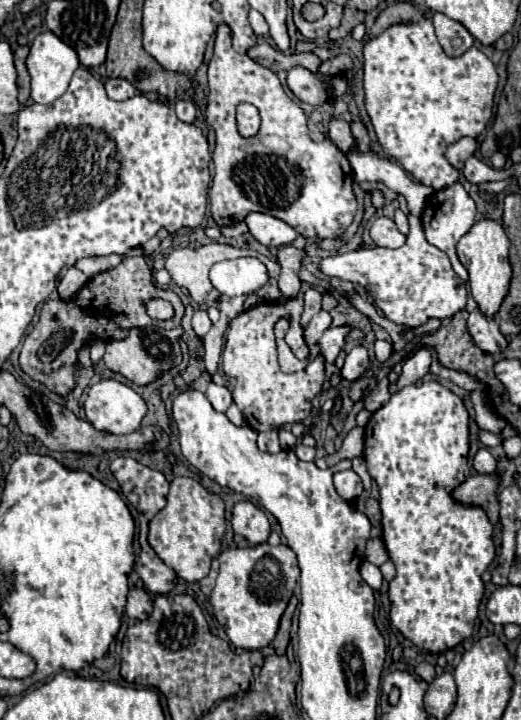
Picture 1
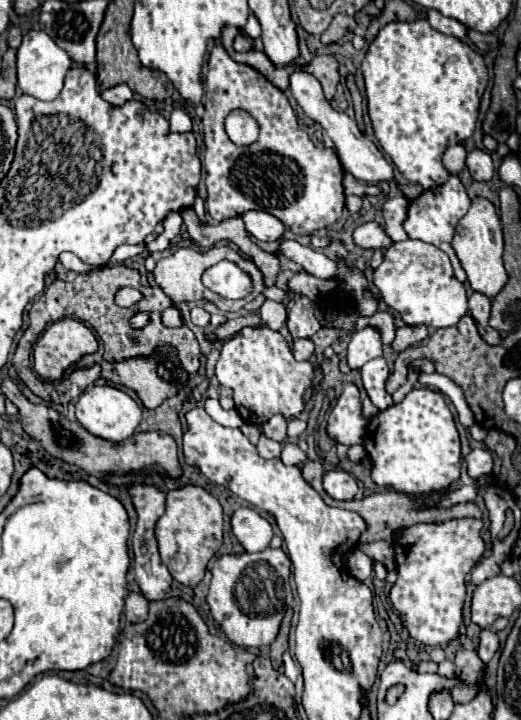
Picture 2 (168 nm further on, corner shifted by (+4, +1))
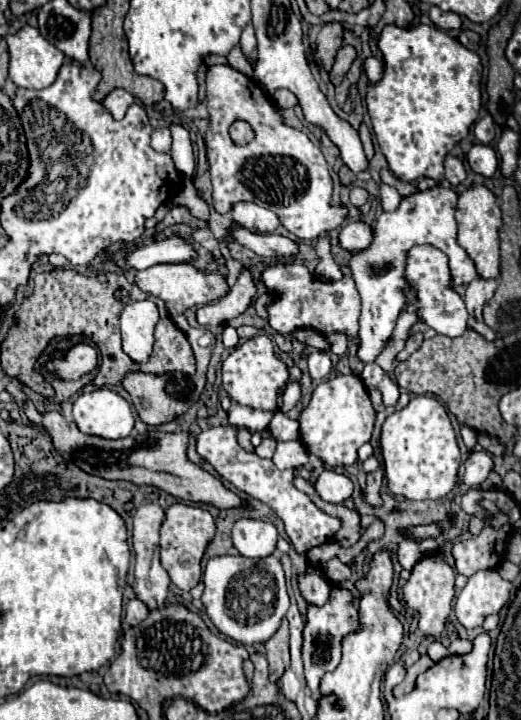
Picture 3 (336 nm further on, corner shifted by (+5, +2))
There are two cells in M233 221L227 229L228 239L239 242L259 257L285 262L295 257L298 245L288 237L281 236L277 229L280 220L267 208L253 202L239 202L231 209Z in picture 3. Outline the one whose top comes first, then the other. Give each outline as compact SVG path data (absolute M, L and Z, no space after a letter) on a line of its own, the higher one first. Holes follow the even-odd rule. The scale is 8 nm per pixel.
M239 202L231 212L234 222L258 234L272 234L281 226L275 213L253 202Z
M230 223L227 229L228 239L239 242L241 246L249 248L259 257L268 257L273 261L285 262L295 257L298 245L288 237L278 232L272 234L258 234L243 226Z

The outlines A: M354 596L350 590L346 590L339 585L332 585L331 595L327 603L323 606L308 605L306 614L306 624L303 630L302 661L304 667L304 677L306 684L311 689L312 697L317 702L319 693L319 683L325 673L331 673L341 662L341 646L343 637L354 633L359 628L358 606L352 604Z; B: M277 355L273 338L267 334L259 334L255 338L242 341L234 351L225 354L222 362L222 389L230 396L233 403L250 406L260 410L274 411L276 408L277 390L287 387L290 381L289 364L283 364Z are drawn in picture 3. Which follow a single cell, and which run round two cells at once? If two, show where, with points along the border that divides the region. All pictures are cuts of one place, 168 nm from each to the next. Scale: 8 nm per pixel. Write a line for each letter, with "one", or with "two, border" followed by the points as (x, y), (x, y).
A: one
B: one

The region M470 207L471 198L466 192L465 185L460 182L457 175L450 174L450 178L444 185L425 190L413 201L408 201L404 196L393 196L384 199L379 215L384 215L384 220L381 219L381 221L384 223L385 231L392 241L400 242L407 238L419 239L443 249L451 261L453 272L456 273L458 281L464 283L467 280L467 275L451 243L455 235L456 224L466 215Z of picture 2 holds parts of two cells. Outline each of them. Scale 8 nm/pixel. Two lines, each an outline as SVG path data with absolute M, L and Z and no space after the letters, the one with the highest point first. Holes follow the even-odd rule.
M450 174L450 178L444 185L435 187L435 189L425 190L416 199L409 201L408 214L403 225L409 239L425 240L430 244L439 246L446 252L451 261L453 272L456 273L460 283L464 283L467 280L467 275L451 243L455 235L456 224L466 215L470 207L471 198L466 192L465 185L460 182L457 175Z
M393 196L384 199L379 215L384 215L385 231L395 242L404 241L408 235L404 229L404 220L408 214L409 201L404 196Z

